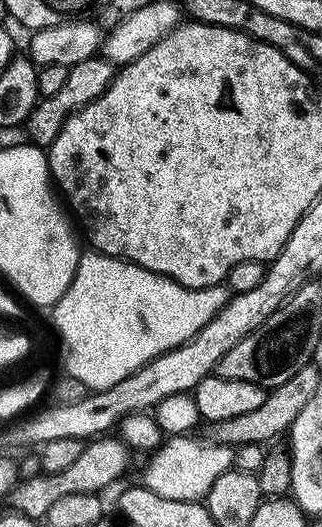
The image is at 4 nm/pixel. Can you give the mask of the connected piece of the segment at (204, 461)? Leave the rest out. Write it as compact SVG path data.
M191 434L174 435L163 440L160 446L151 452L152 460L148 463L148 468L144 471L143 486L150 489L150 493L158 493L166 501L182 501L183 503L195 503L203 500L208 494L210 485L222 477L222 473L233 470L232 456L233 448L227 442L207 443L204 439L192 439Z

